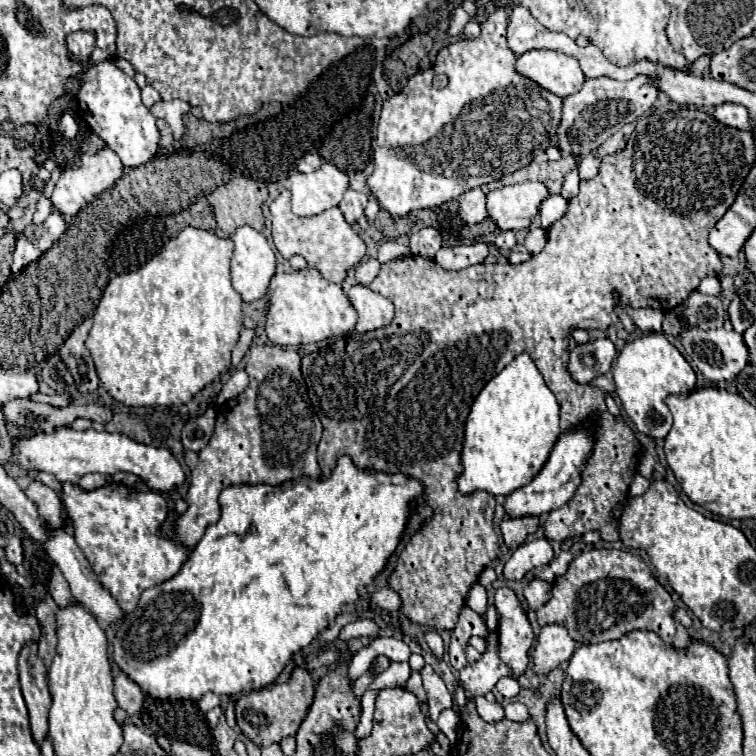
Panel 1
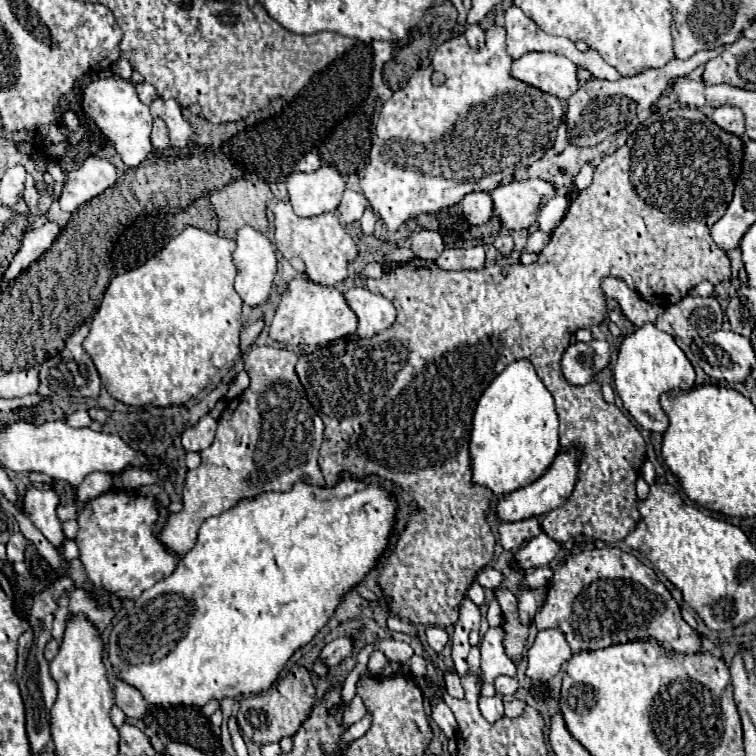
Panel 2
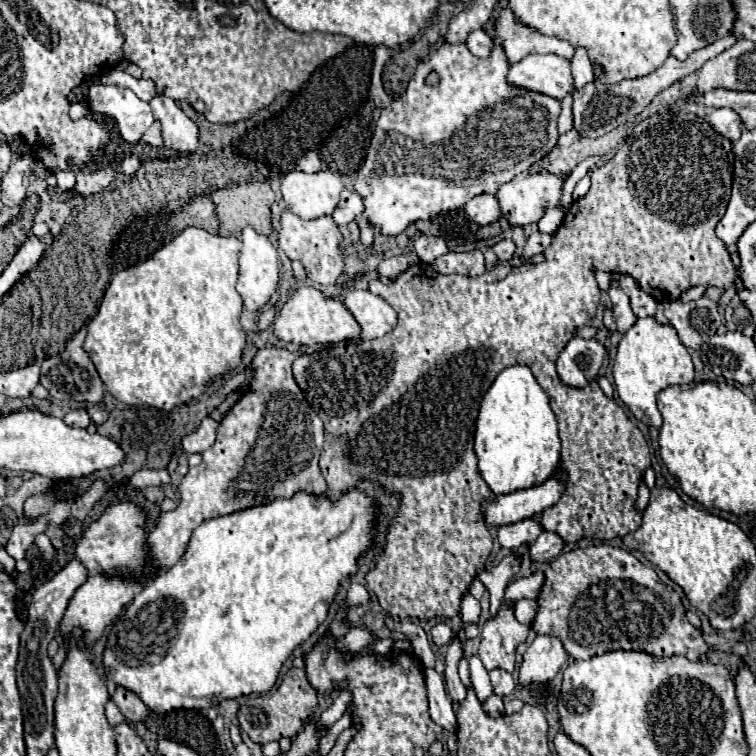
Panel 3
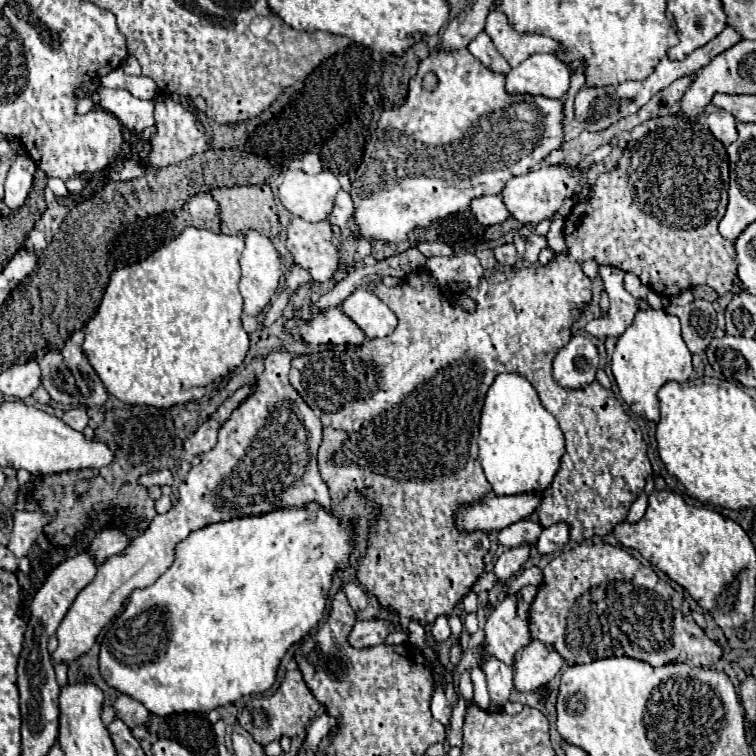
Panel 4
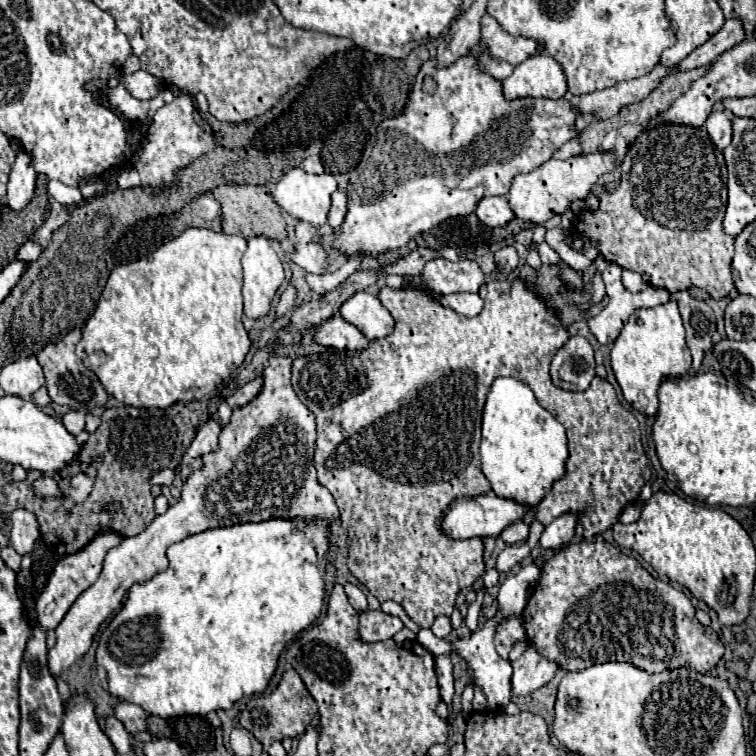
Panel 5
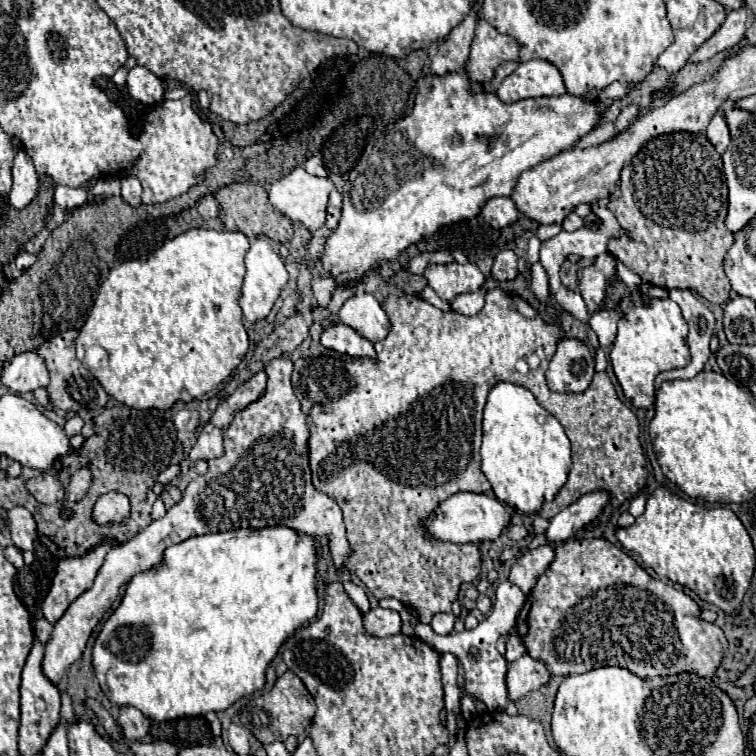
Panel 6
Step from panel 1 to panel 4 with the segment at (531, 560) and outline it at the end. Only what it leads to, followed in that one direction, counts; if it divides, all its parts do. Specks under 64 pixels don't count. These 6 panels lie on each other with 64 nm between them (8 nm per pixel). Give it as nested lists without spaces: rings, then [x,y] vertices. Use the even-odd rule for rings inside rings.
[[[556,522],[556,524],[552,524],[552,526],[548,526],[548,528],[542,530],[536,546],[538,546],[538,550],[540,550],[544,556],[546,556],[546,554],[552,556],[554,552],[560,552],[560,550],[568,544],[568,540],[570,540],[568,534],[570,534],[568,524],[566,524],[566,522]]]

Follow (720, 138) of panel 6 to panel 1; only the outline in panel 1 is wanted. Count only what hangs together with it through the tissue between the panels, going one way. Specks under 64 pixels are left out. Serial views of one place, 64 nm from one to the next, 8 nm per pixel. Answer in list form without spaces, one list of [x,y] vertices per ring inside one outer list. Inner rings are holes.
[[[722,104],[712,114],[720,124],[732,126],[738,130],[748,130],[748,112],[740,104]]]

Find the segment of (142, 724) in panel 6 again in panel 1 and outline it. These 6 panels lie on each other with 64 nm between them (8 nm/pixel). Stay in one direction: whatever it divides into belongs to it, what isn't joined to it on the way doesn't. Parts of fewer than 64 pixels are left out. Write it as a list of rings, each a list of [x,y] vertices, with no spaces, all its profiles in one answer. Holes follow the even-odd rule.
[[[120,672],[114,678],[114,696],[116,696],[118,706],[122,710],[126,710],[130,716],[140,714],[142,704],[144,704],[144,694],[142,694],[140,686],[134,684],[124,672]]]

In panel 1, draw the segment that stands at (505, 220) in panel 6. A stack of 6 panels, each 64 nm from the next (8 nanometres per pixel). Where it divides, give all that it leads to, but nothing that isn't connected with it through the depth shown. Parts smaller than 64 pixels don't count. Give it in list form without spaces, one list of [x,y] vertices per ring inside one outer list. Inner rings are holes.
[[[480,188],[468,190],[458,198],[460,204],[460,218],[466,224],[478,224],[482,220],[488,218],[488,210],[486,210],[486,194]]]

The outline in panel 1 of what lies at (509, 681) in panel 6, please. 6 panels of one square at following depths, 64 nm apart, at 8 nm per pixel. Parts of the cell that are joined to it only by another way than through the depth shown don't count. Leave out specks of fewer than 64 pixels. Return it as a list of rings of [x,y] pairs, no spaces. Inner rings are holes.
[[[560,624],[544,626],[540,630],[538,642],[530,654],[534,674],[548,674],[562,662],[568,662],[576,650],[576,642],[568,636],[568,630]]]

